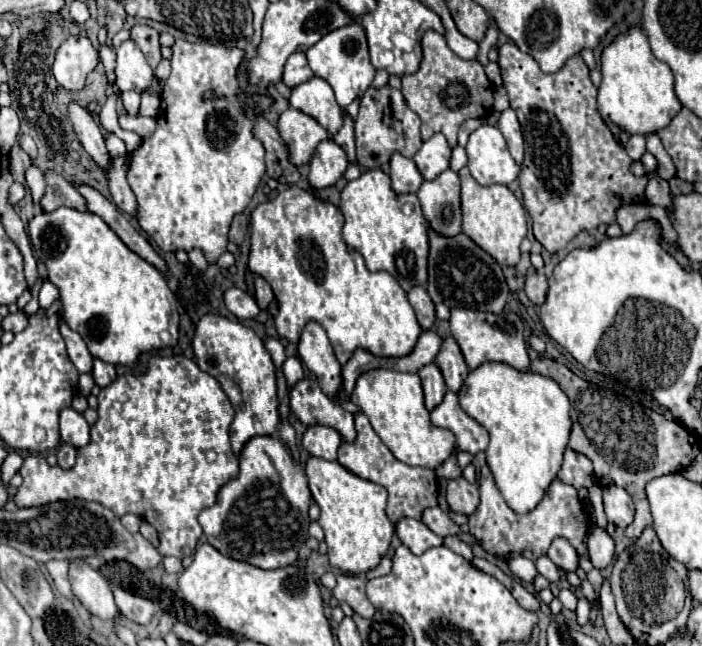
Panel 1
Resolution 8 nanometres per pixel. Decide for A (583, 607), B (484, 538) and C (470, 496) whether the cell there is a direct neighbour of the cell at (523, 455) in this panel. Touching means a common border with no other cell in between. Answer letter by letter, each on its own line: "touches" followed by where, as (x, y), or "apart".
A: apart
B: touches (506, 501)
C: apart

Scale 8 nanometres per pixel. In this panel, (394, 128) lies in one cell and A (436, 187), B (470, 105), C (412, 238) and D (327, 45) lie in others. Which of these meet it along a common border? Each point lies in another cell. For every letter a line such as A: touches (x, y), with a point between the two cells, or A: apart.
A: apart
B: touches (415, 112)
C: touches (376, 168)
D: touches (366, 90)

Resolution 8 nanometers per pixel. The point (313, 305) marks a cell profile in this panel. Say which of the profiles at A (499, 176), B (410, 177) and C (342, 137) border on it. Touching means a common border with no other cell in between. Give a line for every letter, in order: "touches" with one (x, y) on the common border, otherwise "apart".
A: apart
B: apart
C: apart

